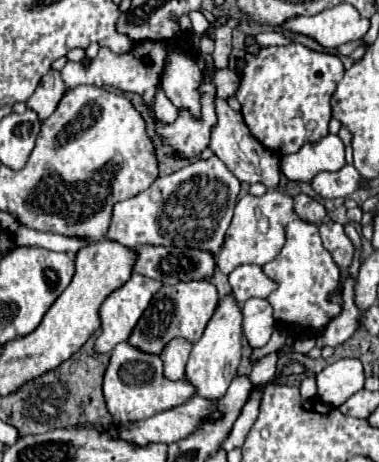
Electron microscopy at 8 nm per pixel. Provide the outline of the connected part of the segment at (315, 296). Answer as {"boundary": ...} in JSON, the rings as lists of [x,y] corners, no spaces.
{"boundary":[[[295,219],[287,225],[287,241],[271,263],[263,265],[267,277],[277,283],[277,289],[267,297],[273,305],[273,315],[283,321],[285,327],[297,327],[297,331],[319,333],[327,323],[341,313],[341,307],[327,301],[327,295],[337,289],[339,267],[333,263],[329,251],[321,245],[319,229],[303,219]]]}

